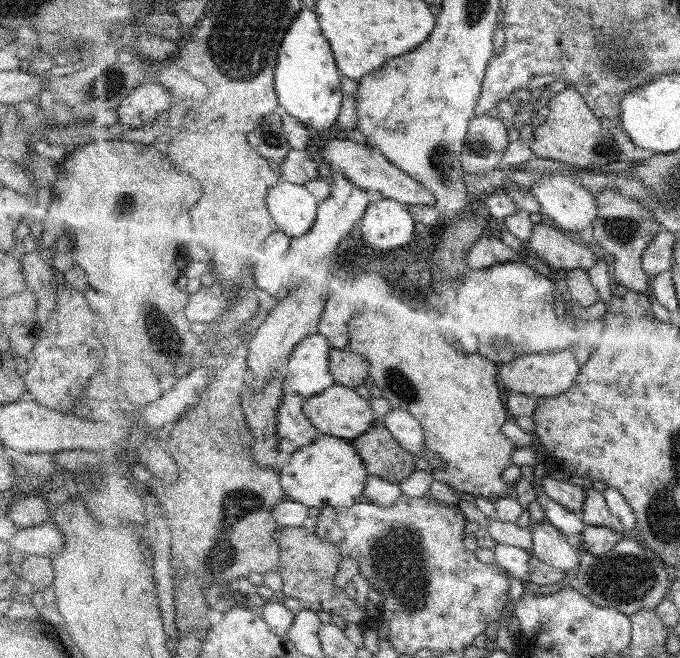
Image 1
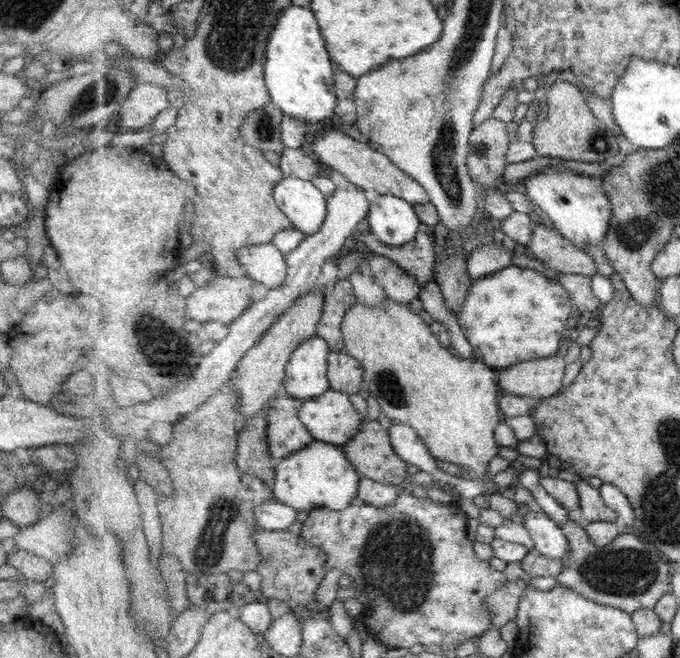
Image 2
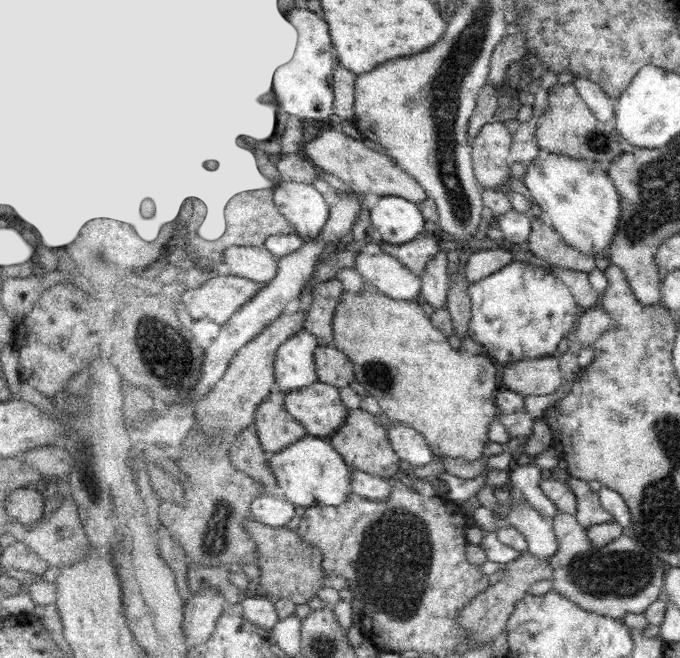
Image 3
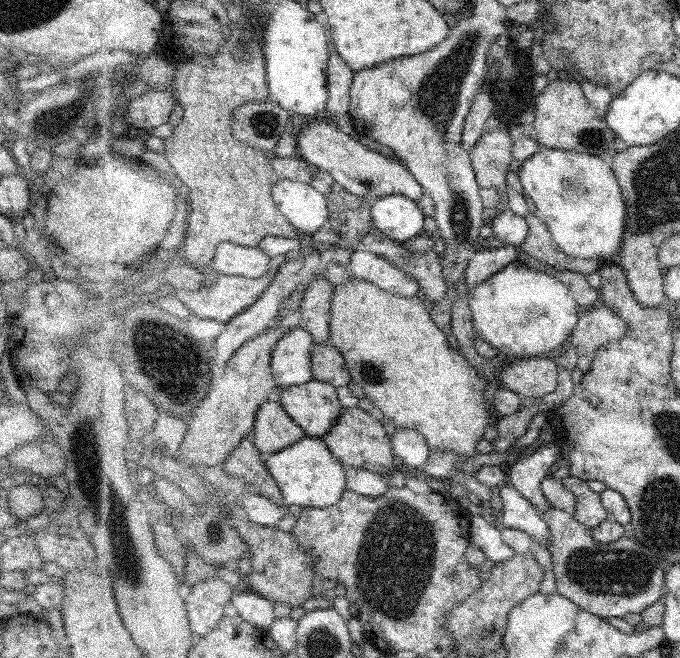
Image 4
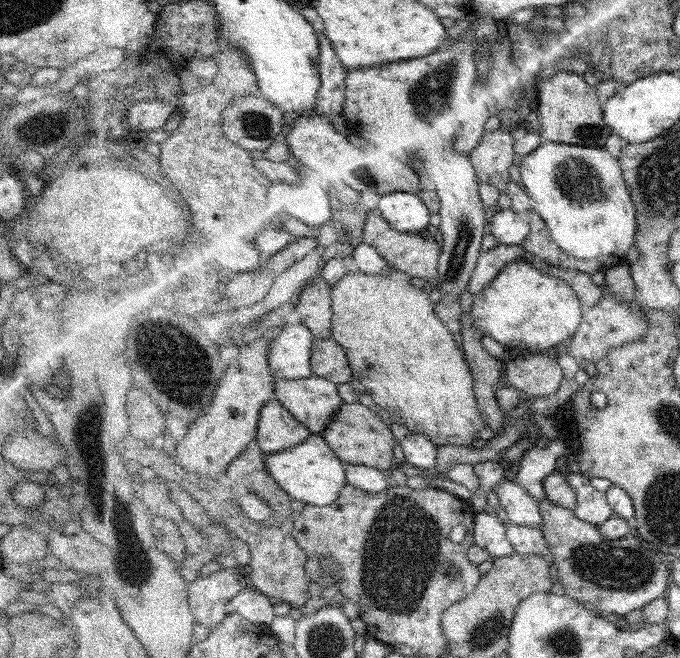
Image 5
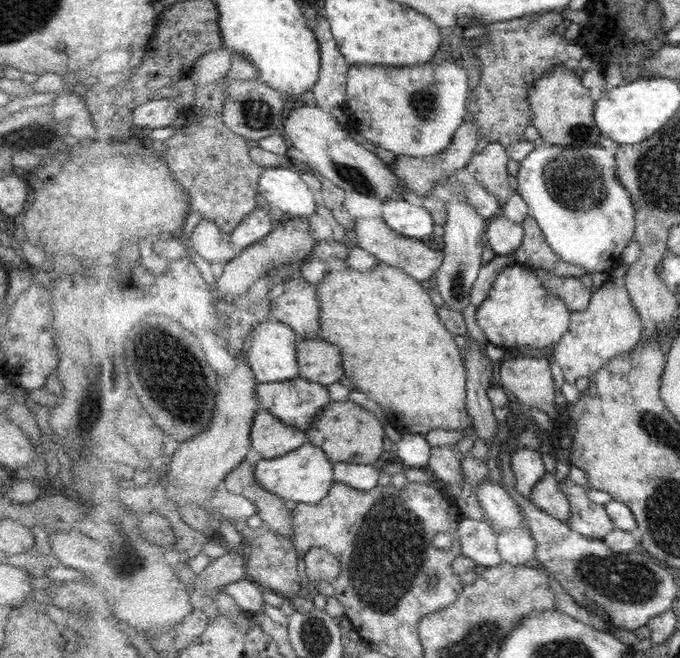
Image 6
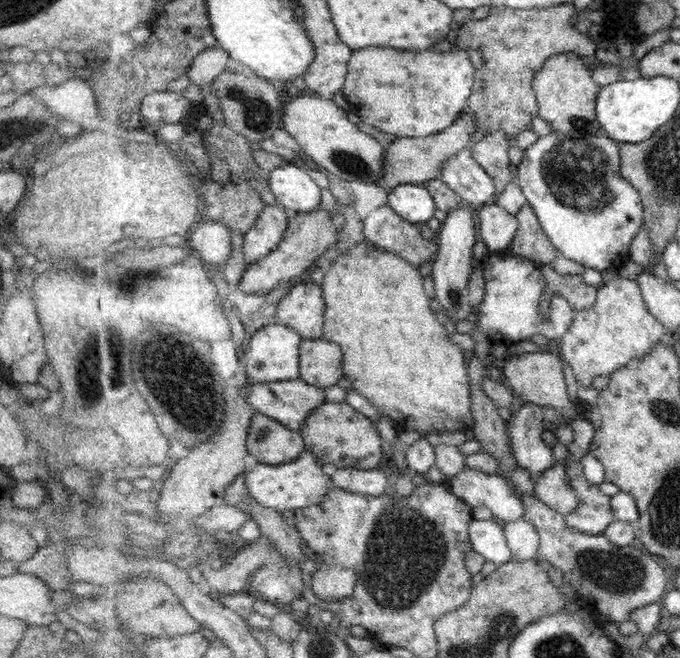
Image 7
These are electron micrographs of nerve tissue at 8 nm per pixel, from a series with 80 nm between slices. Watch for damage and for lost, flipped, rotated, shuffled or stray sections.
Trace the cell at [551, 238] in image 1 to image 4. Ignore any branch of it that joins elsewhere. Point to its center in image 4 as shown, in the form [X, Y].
[540, 243]

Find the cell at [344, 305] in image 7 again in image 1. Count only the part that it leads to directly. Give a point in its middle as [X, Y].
[456, 397]

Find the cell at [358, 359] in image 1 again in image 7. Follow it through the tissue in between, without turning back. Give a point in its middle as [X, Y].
[322, 362]

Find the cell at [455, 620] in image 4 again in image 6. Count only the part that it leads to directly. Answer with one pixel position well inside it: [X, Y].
[460, 641]

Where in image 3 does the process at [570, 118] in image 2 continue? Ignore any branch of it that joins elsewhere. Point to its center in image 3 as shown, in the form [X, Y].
[567, 126]

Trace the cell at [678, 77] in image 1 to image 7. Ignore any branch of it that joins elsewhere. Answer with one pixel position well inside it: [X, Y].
[631, 111]

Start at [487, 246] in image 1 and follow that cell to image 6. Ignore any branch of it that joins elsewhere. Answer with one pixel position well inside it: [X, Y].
[489, 273]

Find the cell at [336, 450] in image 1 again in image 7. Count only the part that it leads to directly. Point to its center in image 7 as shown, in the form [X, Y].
[290, 487]

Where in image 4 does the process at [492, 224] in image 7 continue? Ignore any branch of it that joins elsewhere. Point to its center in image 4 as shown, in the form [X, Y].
[513, 230]

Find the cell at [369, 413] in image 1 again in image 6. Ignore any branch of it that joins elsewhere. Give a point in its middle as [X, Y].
[300, 402]

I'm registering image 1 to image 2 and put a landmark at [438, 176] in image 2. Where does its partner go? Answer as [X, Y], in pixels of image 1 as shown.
[435, 175]

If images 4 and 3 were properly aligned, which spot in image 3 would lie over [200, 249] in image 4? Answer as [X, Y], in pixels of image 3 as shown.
[200, 249]

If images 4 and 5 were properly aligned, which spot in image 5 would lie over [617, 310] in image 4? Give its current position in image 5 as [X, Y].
[621, 307]

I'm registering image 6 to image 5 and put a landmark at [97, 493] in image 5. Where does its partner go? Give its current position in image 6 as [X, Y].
[92, 495]

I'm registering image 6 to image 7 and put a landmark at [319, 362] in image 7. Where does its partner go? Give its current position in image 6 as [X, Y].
[317, 361]

